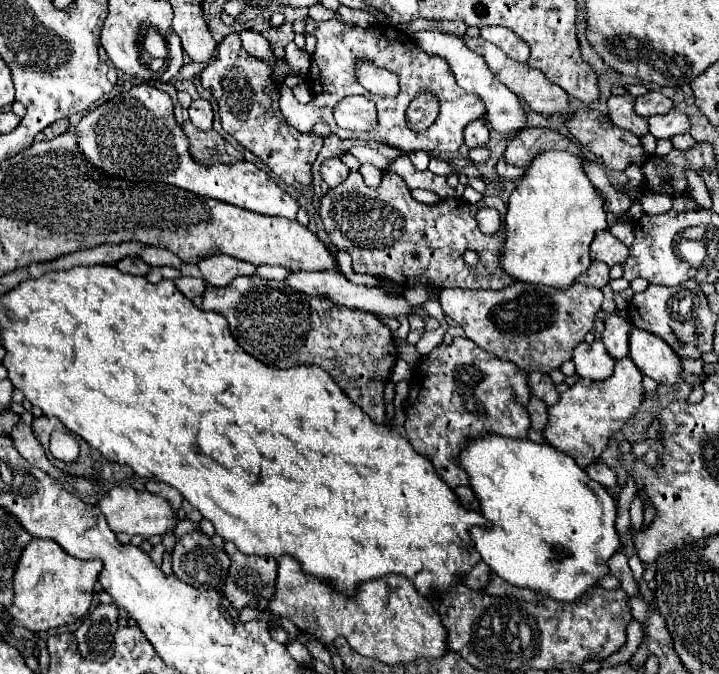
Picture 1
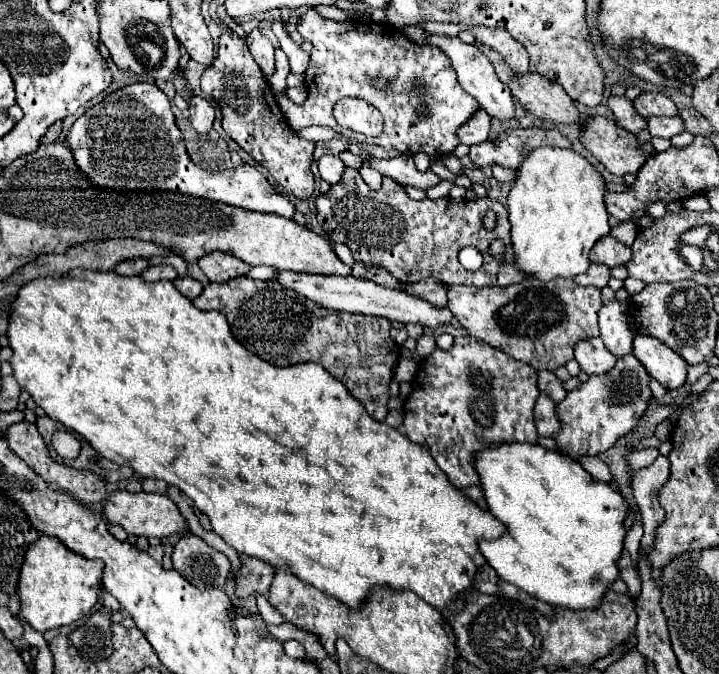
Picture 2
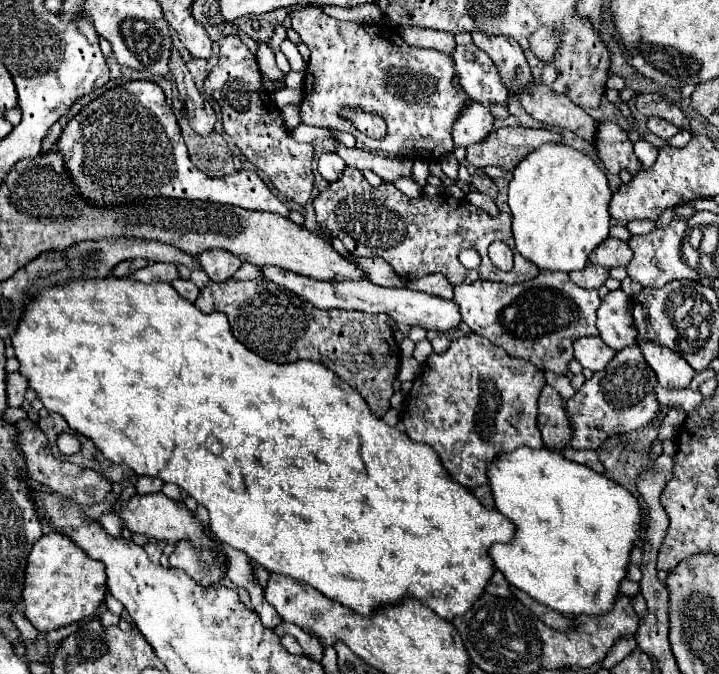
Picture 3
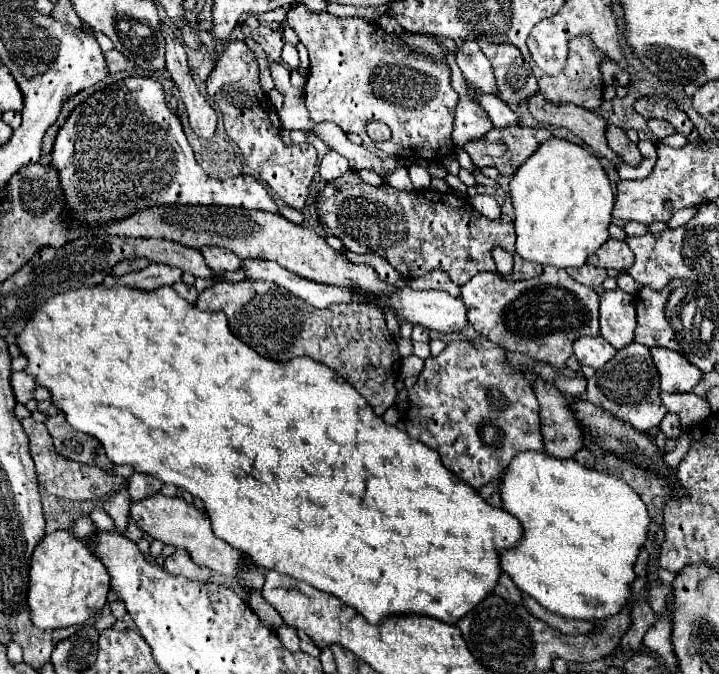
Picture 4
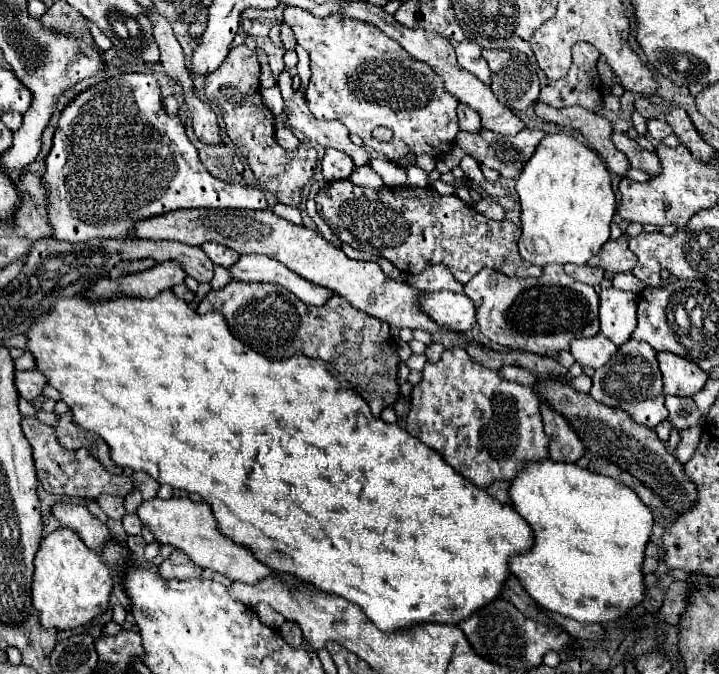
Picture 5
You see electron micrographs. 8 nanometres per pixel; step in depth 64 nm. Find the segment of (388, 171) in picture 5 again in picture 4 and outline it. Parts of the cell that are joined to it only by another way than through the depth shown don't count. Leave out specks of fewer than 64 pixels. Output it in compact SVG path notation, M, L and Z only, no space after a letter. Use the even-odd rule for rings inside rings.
M394 168L392 172L386 174L384 182L390 184L390 186L396 186L396 188L402 188L402 190L414 190L414 186L412 186L412 182L408 178L408 170L406 168Z

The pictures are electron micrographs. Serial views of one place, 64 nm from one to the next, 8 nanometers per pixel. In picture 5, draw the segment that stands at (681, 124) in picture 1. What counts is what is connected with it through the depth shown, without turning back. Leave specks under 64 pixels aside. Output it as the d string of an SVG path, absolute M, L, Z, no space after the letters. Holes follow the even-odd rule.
M648 120L648 134L656 142L664 140L668 134L672 134L672 128L664 120Z

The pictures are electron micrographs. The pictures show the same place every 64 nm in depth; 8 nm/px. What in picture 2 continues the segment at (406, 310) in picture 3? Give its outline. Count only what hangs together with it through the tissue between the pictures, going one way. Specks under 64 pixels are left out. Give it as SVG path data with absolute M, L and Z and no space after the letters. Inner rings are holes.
M278 270L276 272L276 280L310 298L312 302L324 306L324 308L332 308L332 310L340 310L340 312L354 312L354 314L370 314L370 316L384 316L390 322L402 322L402 324L420 324L424 328L442 328L448 326L454 318L452 312L448 310L448 306L434 306L432 302L412 296L404 290L392 290L392 288L384 288L378 286L376 282L370 280L360 280L354 276L318 276L318 274L300 274L300 272L286 272L286 270Z

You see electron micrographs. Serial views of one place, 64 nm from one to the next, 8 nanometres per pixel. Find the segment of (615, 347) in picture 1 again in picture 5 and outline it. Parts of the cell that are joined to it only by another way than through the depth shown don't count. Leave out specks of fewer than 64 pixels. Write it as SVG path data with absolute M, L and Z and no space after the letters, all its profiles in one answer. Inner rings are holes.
M614 286L600 292L600 332L616 346L622 346L636 328L636 300L638 296L634 292L624 292Z

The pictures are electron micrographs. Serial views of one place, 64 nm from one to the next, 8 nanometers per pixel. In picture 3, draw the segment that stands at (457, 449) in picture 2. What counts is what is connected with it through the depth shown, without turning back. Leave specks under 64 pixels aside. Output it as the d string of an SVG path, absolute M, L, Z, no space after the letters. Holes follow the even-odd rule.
M470 334L452 340L450 348L442 354L430 354L424 362L422 372L414 380L410 398L406 402L404 426L406 434L414 442L424 442L432 446L450 476L466 488L476 488L488 484L488 468L500 456L514 452L520 446L542 448L542 438L538 430L538 396L544 386L544 372L526 360L508 356L504 348L492 344L480 334Z

